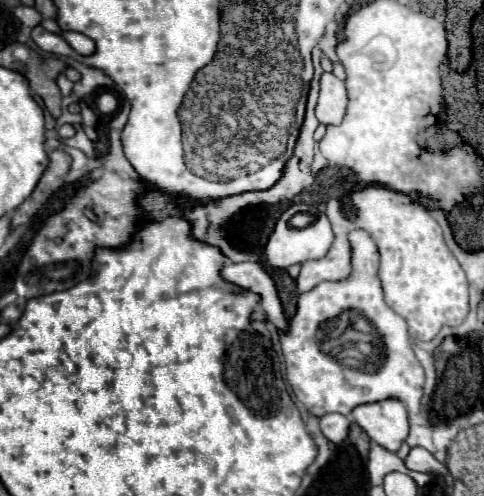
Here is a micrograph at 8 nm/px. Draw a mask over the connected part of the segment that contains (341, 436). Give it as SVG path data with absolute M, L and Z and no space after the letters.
M326 413L324 417L320 417L320 429L322 429L324 437L330 439L332 443L336 443L336 445L346 439L348 427L350 427L350 419L346 415Z

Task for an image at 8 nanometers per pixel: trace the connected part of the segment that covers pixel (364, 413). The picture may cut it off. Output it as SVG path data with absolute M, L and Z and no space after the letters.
M388 399L358 405L350 417L368 433L372 441L388 451L398 451L408 437L408 415L404 401Z

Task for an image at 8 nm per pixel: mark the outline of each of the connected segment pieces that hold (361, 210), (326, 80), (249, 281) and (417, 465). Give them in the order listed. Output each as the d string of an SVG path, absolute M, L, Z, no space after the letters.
M368 185L360 191L352 191L346 201L354 207L356 219L338 219L338 199L328 201L326 217L332 223L336 239L322 259L306 261L302 265L296 279L298 291L310 291L322 281L348 279L352 273L352 245L348 241L348 233L352 229L364 229L370 233L380 253L378 277L382 281L384 301L406 319L410 335L416 341L432 341L442 327L460 325L468 315L468 281L430 211L408 195L380 185Z
M322 73L320 95L316 103L316 117L324 125L338 125L346 113L346 87L332 73Z
M226 263L220 271L220 275L224 277L224 281L240 287L240 289L248 289L256 295L260 295L260 305L262 311L266 315L270 315L270 321L278 327L278 329L286 329L286 319L282 313L282 305L278 299L278 291L274 287L274 281L270 279L270 275L262 269L260 263Z
M412 447L410 453L408 453L406 459L404 459L404 465L406 465L410 471L430 471L430 473L432 473L434 469L442 469L442 471L446 473L444 465L442 465L440 461L436 461L434 455L428 453L424 447Z

